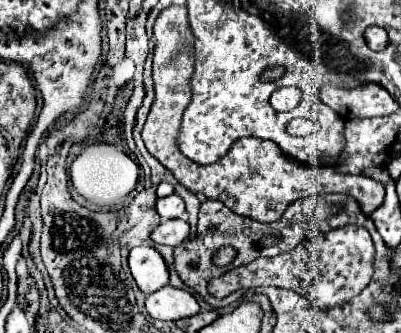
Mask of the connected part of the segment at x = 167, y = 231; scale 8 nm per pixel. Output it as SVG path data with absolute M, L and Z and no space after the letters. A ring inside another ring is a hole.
M172 219L172 221L164 221L160 223L152 233L150 233L150 239L154 243L162 243L162 245L170 245L170 247L176 247L180 245L184 239L188 239L188 223L182 221L182 219Z

